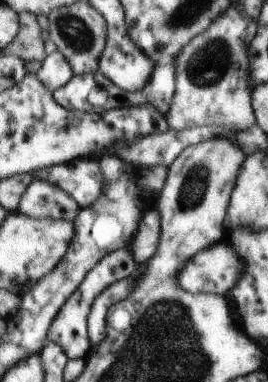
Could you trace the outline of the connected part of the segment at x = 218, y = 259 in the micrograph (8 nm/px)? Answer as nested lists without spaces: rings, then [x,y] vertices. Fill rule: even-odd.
[[[213,244],[207,252],[199,252],[187,272],[183,272],[183,290],[187,292],[215,292],[225,296],[231,292],[243,274],[243,262],[229,244]]]

